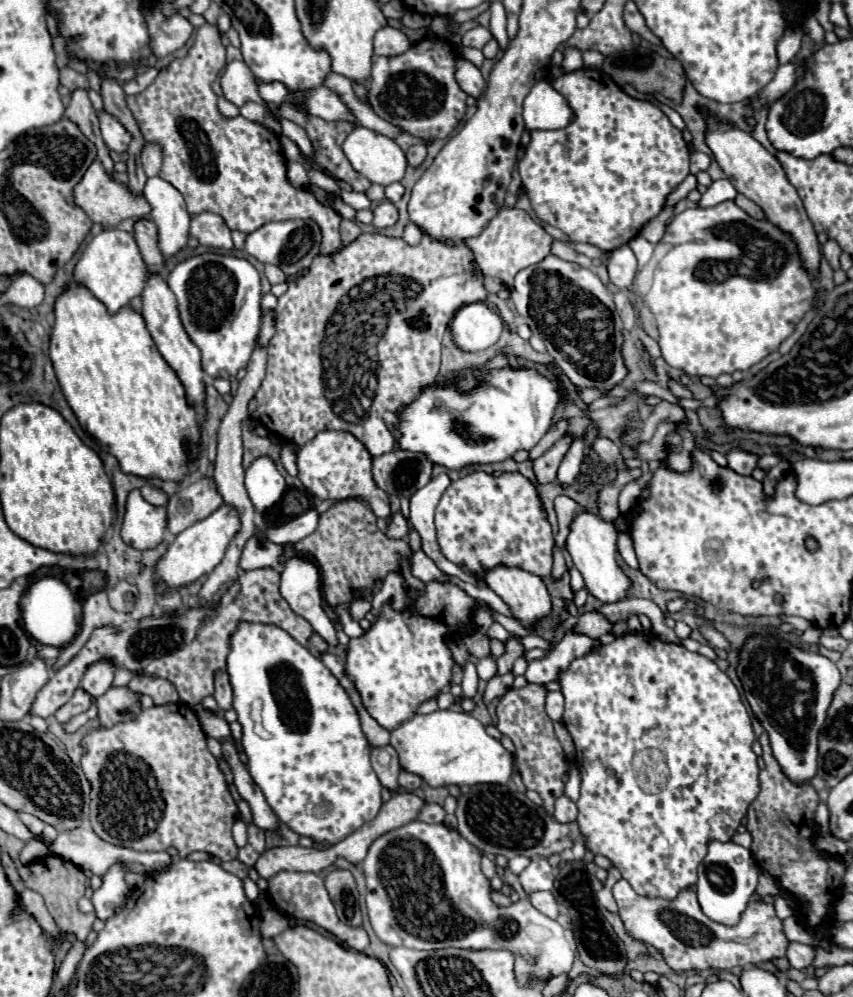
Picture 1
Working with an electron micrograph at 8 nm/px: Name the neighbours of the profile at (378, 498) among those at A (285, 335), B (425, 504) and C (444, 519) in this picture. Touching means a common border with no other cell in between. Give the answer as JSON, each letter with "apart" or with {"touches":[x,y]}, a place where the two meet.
{"A":{"touches":[343,430]},"B":"apart","C":"apart"}

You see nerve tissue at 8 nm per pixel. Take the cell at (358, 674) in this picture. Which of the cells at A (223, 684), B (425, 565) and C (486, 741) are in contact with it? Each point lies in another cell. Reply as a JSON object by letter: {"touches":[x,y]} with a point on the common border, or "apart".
{"A":"apart","B":{"touches":[441,583]},"C":{"touches":[403,722]}}

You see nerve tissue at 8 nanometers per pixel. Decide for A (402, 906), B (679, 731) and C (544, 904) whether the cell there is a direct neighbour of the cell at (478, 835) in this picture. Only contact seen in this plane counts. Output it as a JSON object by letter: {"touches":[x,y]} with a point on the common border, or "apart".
{"A":{"touches":[469,842]},"B":{"touches":[579,830]},"C":"apart"}

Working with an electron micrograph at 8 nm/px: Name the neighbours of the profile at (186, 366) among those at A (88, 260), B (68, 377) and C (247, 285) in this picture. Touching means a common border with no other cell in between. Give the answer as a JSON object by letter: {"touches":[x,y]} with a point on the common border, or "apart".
{"A":{"touches":[144,284]},"B":{"touches":[167,362]},"C":{"touches":[183,326]}}

